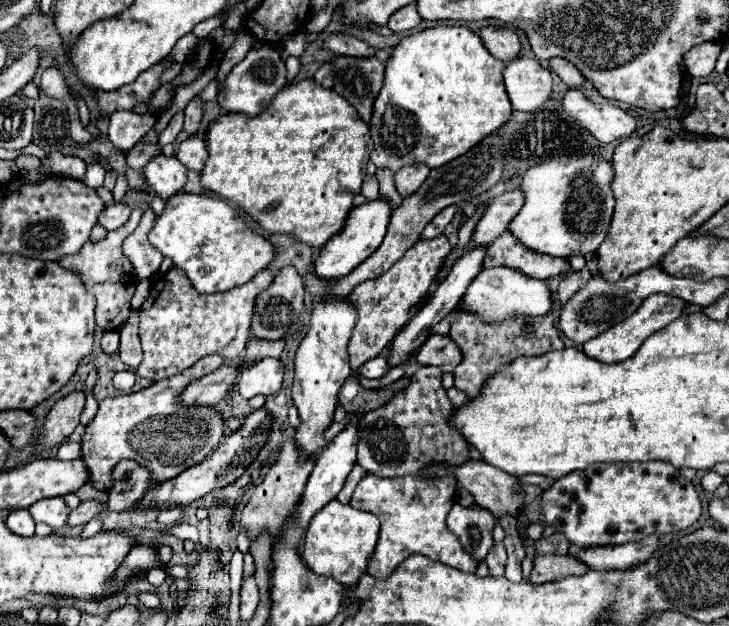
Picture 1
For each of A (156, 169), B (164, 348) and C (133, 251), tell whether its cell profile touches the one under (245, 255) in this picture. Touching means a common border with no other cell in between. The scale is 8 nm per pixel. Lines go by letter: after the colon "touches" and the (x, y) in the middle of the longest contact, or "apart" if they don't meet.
A: touches (173, 194)
B: touches (214, 292)
C: touches (149, 239)

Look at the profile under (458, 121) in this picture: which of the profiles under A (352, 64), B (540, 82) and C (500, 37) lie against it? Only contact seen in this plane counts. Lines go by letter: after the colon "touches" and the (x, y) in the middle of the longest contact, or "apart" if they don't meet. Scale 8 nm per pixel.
A: touches (376, 95)
B: touches (505, 88)
C: touches (488, 50)

